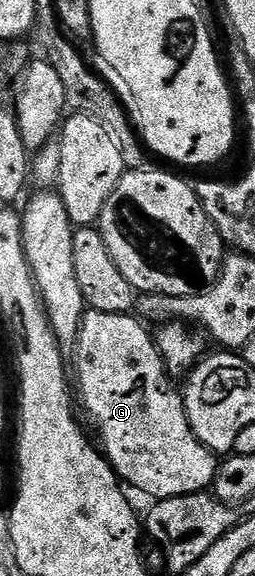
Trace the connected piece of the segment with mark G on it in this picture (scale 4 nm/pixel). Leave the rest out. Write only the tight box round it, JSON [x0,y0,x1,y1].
[74,311,217,499]

